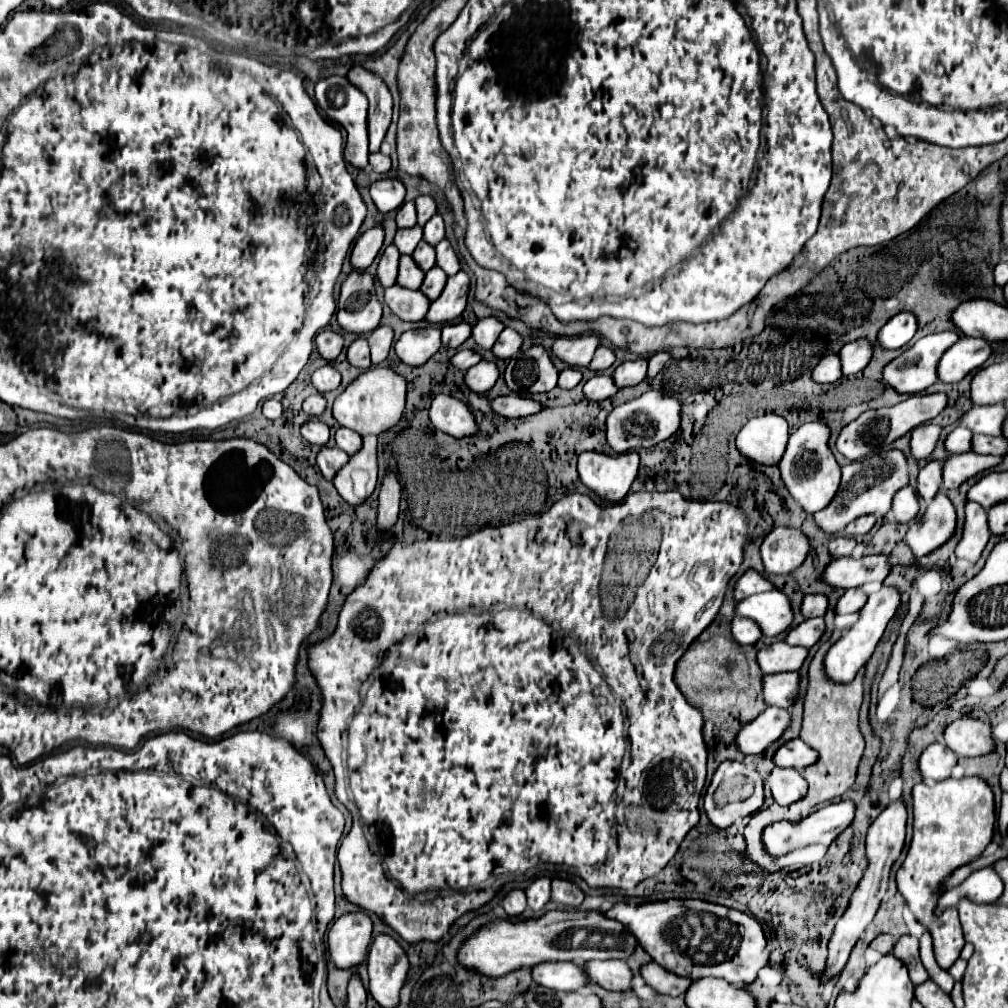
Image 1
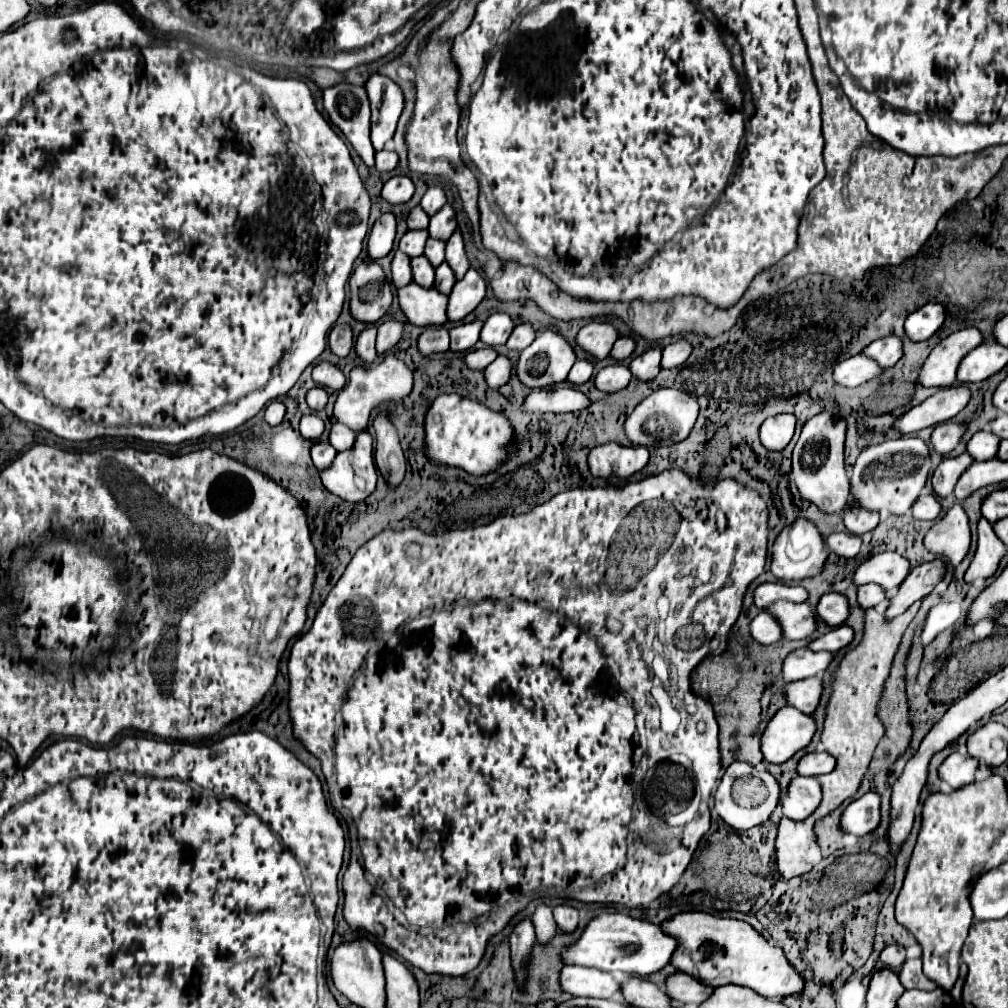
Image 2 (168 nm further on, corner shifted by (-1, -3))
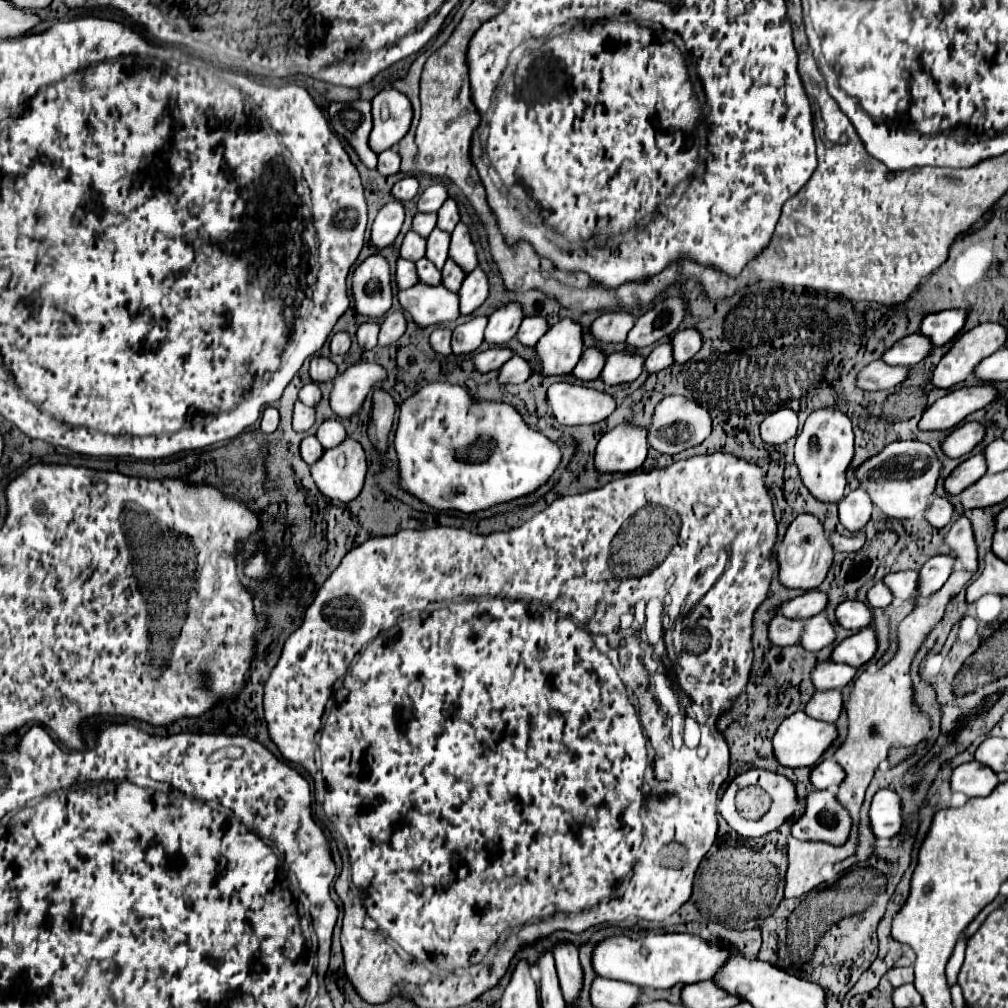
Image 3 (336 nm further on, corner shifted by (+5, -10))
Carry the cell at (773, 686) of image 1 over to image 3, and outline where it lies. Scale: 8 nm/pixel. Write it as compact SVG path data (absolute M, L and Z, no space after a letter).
M838 689L816 691L804 707L808 717L828 721L828 723L834 723L838 719L840 709L842 709L842 693Z

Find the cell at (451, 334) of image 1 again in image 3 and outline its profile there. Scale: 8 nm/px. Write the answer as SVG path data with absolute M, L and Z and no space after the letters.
M474 317L458 327L454 327L452 333L452 353L454 355L464 355L472 353L480 347L484 339L484 329L486 329L488 319L486 317Z

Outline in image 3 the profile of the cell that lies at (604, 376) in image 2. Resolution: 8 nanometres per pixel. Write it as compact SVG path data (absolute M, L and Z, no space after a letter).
M634 351L612 353L606 359L606 365L600 373L600 379L604 381L604 385L632 383L634 379L638 379L642 369L644 369L644 357L636 355Z

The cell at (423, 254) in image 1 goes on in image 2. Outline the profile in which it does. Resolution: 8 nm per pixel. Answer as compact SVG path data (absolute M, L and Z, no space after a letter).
M428 238L428 242L426 242L424 254L428 256L428 260L430 260L430 264L434 268L444 262L444 246L446 246L446 242L444 240L436 240L436 238Z

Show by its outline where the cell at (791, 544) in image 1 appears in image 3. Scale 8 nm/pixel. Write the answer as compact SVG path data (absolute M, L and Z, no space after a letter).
M798 515L790 523L778 547L778 579L784 587L790 587L790 589L804 589L804 591L816 589L828 573L832 565L832 557L834 557L834 551L822 529L822 523L816 517Z

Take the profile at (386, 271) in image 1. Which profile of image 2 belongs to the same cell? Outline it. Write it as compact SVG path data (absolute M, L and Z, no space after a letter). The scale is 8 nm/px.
M396 252L392 260L392 282L396 288L402 288L412 282L412 268L410 268L410 256L404 252Z

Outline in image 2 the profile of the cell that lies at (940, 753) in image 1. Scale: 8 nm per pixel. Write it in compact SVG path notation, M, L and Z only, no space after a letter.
M952 752L944 764L940 766L940 778L944 782L948 782L952 788L962 788L966 784L974 782L974 774L978 768L978 760L968 756L968 754L960 754L960 752Z

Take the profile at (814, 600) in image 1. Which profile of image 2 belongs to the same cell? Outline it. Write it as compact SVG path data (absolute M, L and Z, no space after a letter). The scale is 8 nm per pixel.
M830 592L830 594L824 594L820 598L820 604L818 604L818 616L830 624L830 626L840 626L846 622L846 618L850 616L850 604L848 604L848 598L844 594L838 594L838 592Z

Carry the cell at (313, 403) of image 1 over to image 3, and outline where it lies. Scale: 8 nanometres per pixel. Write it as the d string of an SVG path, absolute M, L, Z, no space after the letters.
M308 383L300 389L300 401L308 407L316 407L320 401L320 389L316 383Z

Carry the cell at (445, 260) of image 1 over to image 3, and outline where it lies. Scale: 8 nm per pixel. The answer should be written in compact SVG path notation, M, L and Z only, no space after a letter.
M458 223L456 229L452 231L448 257L450 257L464 273L474 271L474 267L478 265L478 261L476 261L476 249L474 249L474 245L472 245L472 239L470 239L468 229L466 229L464 223Z

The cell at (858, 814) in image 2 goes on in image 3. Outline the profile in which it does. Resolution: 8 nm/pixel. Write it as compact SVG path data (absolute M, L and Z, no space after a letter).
M880 789L870 803L870 829L876 839L890 839L902 827L900 797L890 789Z

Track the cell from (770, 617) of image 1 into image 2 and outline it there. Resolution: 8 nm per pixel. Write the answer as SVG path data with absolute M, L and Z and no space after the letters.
M776 602L768 608L768 612L778 618L784 638L788 640L804 640L818 628L818 618L808 604Z

